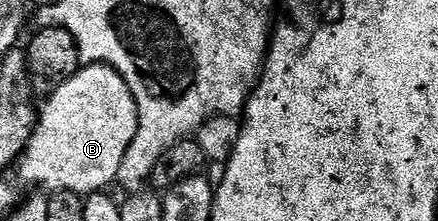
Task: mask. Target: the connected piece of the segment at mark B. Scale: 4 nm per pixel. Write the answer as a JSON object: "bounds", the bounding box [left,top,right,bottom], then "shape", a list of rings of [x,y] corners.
{"bounds":[16,64,138,196],"shape":[[[86,64],[83,65],[77,72],[70,77],[64,84],[60,84],[60,88],[56,88],[53,94],[45,99],[46,107],[41,107],[40,113],[37,115],[34,124],[34,134],[30,138],[30,142],[26,146],[26,151],[22,153],[22,157],[16,163],[16,171],[18,170],[18,178],[22,182],[27,182],[28,185],[34,186],[30,188],[41,188],[46,192],[56,190],[67,190],[68,192],[76,192],[83,196],[96,194],[107,189],[106,185],[117,179],[124,156],[128,152],[128,148],[132,144],[132,140],[138,131],[138,109],[136,108],[136,100],[132,96],[132,92],[128,88],[128,84],[120,76],[120,72],[116,72],[110,66],[101,64]]]}

